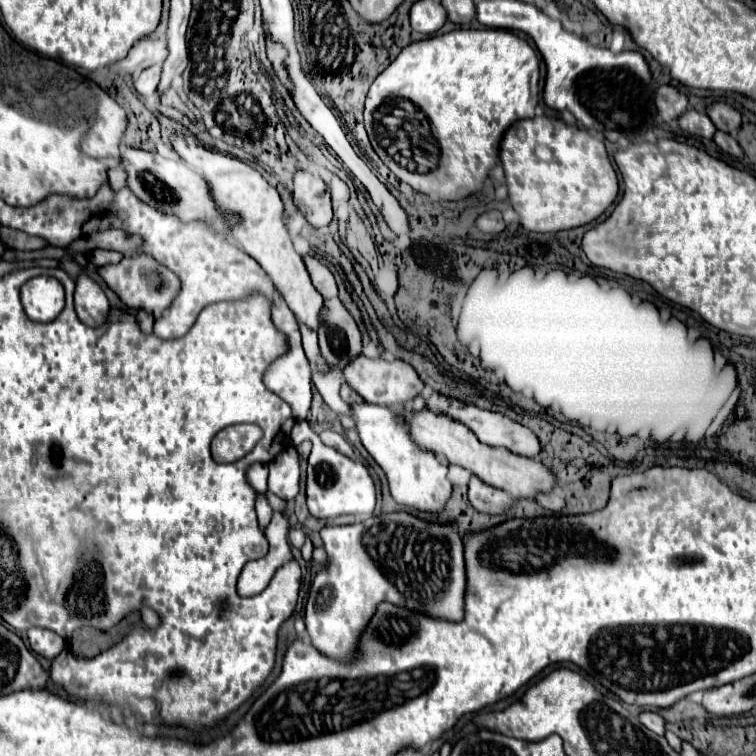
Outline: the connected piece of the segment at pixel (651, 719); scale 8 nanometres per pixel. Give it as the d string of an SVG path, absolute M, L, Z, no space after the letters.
M650 711L640 713L640 721L642 721L644 727L648 727L650 731L654 731L654 733L658 733L658 735L664 735L664 731L666 731L664 719L662 719L658 713L650 713Z

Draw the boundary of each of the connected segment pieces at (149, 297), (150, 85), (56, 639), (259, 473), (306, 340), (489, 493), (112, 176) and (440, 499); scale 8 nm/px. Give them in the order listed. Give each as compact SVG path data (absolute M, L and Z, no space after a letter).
M124 255L124 259L118 265L106 265L100 267L98 273L108 283L108 287L132 309L146 309L156 319L170 307L176 291L180 291L180 283L176 281L176 275L168 271L166 267L160 267L152 257L148 255Z
M152 65L148 69L144 69L140 73L140 77L134 81L134 87L136 91L142 95L142 97L150 97L154 95L158 83L160 83L160 75L162 75L162 65Z
M40 627L28 629L28 641L30 641L32 651L46 659L54 659L64 649L64 639L60 635L48 629L40 629Z
M256 465L248 469L248 483L256 489L256 493L266 491L266 479L268 479L268 465Z
M300 327L302 331L302 345L304 345L304 351L306 351L306 357L308 361L318 367L318 369L324 369L324 359L320 355L320 349L318 349L318 337L314 331L308 331L306 327Z
M476 475L470 477L468 499L470 499L472 507L482 513L502 513L504 509L508 509L514 503L514 499L506 491L486 485Z
M122 167L110 169L110 171L108 171L108 181L110 181L112 189L120 189L120 187L124 187L124 185L126 185L126 183L124 183L124 169L122 169Z
M352 403L350 409L352 409L352 417L356 421L356 431L360 435L362 445L386 473L394 501L414 507L418 511L444 509L444 505L450 497L450 491L452 491L452 483L446 477L448 467L442 465L432 451L428 451L412 441L404 419L400 419L400 415L396 415L390 407L382 407L382 405Z

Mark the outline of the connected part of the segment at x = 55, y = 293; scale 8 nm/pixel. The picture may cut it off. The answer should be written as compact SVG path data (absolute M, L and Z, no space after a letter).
M40 275L22 285L20 299L28 319L36 323L50 323L64 309L65 291L56 278Z

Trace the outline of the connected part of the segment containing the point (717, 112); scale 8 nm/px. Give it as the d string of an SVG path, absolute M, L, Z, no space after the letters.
M714 103L712 107L708 107L708 117L712 117L712 123L716 125L716 129L734 137L742 127L742 115L726 103Z

